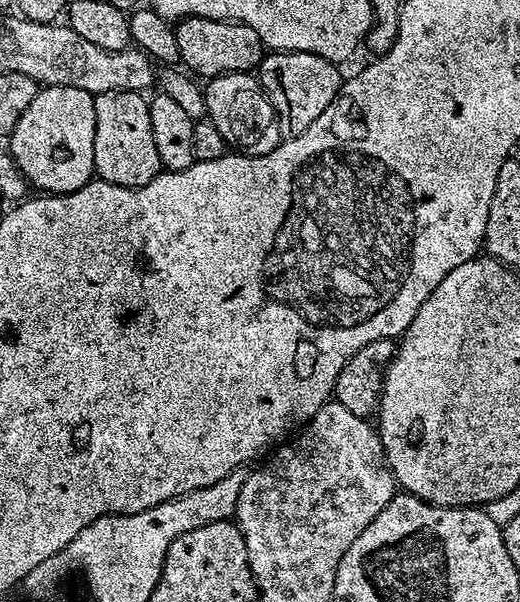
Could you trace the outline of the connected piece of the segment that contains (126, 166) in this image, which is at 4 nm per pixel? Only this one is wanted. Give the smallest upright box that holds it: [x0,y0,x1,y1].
[94,90,163,188]

